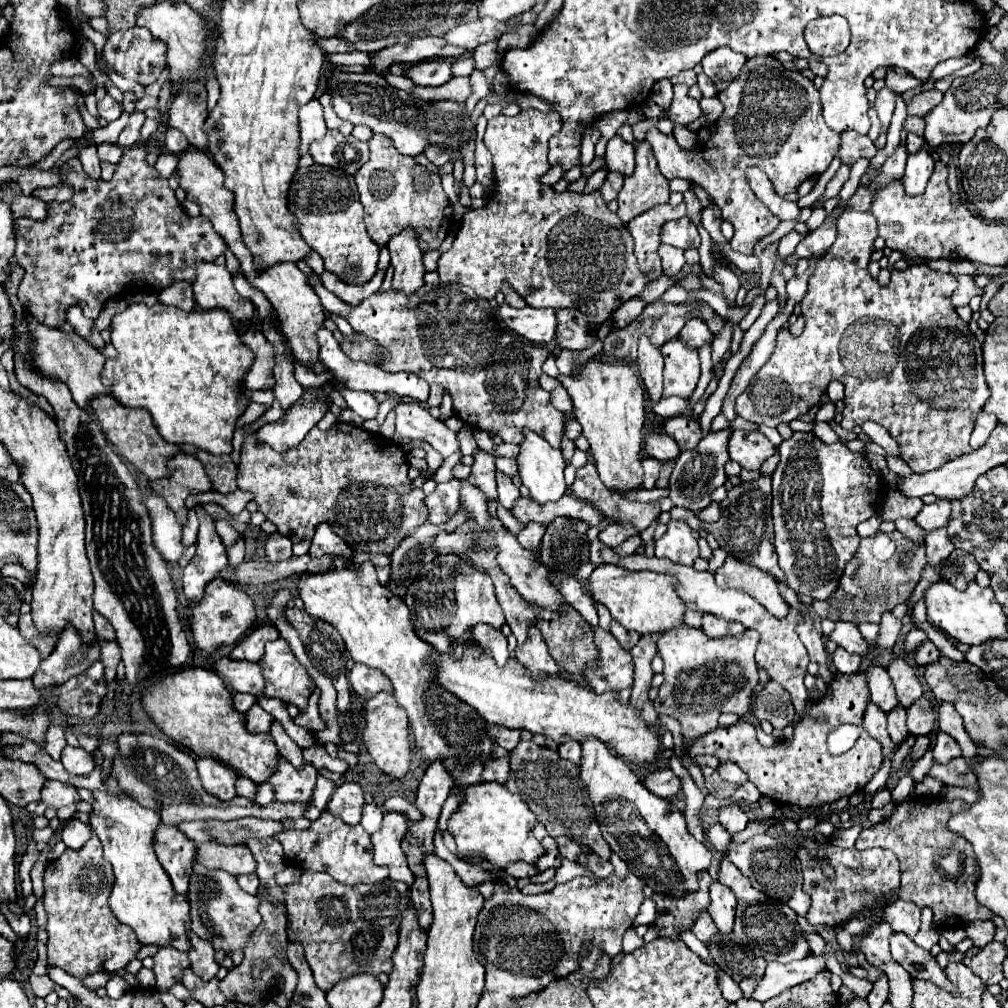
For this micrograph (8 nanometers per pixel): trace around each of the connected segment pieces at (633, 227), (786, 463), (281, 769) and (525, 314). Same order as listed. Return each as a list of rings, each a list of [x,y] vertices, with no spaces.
[[[659,204],[643,212],[639,218],[633,218],[627,224],[627,230],[635,240],[637,266],[649,280],[655,280],[661,276],[661,262],[657,256],[657,248],[661,244],[659,242],[661,226],[673,218],[683,218],[683,216],[685,216],[685,204],[679,204],[679,206]]]
[[[807,434],[805,436],[791,436],[789,440],[785,440],[779,448],[781,452],[781,462],[777,466],[777,470],[773,472],[773,524],[775,524],[775,540],[773,540],[773,546],[775,546],[775,552],[779,556],[779,568],[785,572],[785,578],[787,578],[787,584],[797,592],[797,594],[807,594],[811,596],[813,600],[825,600],[825,598],[831,598],[831,594],[835,594],[835,590],[839,588],[839,580],[841,580],[841,574],[845,570],[845,564],[855,556],[857,548],[859,548],[859,542],[861,542],[861,536],[857,534],[857,524],[871,518],[875,512],[877,512],[877,504],[879,504],[879,490],[881,490],[881,480],[879,476],[871,470],[867,458],[859,452],[851,452],[847,450],[841,442],[837,444],[823,444],[819,438],[809,438],[807,442]]]
[[[279,758],[279,766],[277,770],[269,776],[269,784],[273,786],[275,790],[275,800],[277,802],[307,802],[313,794],[313,788],[315,788],[315,778],[317,778],[317,770],[311,766],[311,764],[303,764],[301,768],[295,768],[293,764],[289,762],[281,762]]]
[[[499,304],[497,316],[509,330],[537,346],[547,346],[555,340],[555,310],[551,308],[535,310],[531,306],[525,306],[517,310],[507,304]]]

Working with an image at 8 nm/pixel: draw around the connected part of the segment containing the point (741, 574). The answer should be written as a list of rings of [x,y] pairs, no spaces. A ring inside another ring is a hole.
[[[727,558],[725,564],[715,572],[715,582],[721,588],[739,588],[765,606],[775,618],[783,618],[789,612],[789,606],[777,592],[775,578],[763,570],[757,570],[751,564]]]

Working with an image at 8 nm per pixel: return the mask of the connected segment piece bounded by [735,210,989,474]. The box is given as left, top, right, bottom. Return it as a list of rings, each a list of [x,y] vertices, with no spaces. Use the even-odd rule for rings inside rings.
[[[845,210],[841,214],[837,220],[837,240],[817,264],[807,294],[799,304],[805,318],[803,334],[793,338],[787,330],[779,332],[775,352],[751,378],[747,390],[737,396],[735,412],[749,422],[775,428],[781,422],[791,422],[809,412],[819,402],[821,392],[827,390],[829,382],[839,380],[845,386],[845,408],[840,426],[851,431],[867,420],[881,424],[899,442],[901,458],[911,470],[923,474],[971,452],[969,436],[975,428],[977,414],[989,398],[983,376],[981,344],[951,304],[951,294],[957,288],[957,278],[953,274],[933,270],[927,264],[917,264],[903,272],[893,272],[889,284],[879,286],[867,272],[877,236],[877,218],[871,212]]]

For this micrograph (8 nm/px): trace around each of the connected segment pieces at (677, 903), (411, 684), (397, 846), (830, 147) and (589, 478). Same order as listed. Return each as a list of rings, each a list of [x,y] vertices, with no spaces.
[[[707,870],[699,872],[699,888],[691,894],[693,898],[667,898],[665,894],[653,894],[653,902],[657,904],[657,930],[659,936],[667,936],[677,940],[677,926],[691,928],[693,920],[699,916],[699,912],[707,910],[709,906],[709,886],[711,886],[711,876]]]
[[[335,556],[333,566],[325,572],[303,572],[297,582],[297,592],[309,616],[325,620],[337,628],[355,662],[379,668],[387,674],[393,684],[395,700],[409,716],[417,750],[427,764],[443,758],[447,772],[451,772],[453,780],[461,784],[461,800],[467,786],[481,782],[483,762],[491,758],[491,748],[495,744],[483,730],[485,722],[477,720],[475,710],[433,682],[433,668],[425,664],[425,660],[433,660],[437,654],[415,634],[405,602],[377,582],[375,566],[369,560],[355,566],[341,556]]]
[[[387,812],[381,828],[375,834],[371,834],[375,862],[379,866],[389,868],[391,880],[399,880],[399,882],[405,882],[405,884],[413,882],[413,872],[409,870],[407,858],[401,850],[401,840],[409,832],[409,826],[411,826],[411,822],[405,814]]]
[[[755,56],[749,58],[741,70],[741,74],[723,90],[719,92],[719,98],[725,106],[721,118],[717,120],[717,128],[711,134],[711,138],[707,142],[697,144],[697,148],[693,152],[683,152],[677,144],[677,140],[673,138],[673,134],[661,134],[657,126],[647,130],[645,140],[653,146],[657,164],[661,174],[667,180],[673,178],[683,178],[689,180],[693,184],[699,184],[701,188],[705,188],[705,192],[711,196],[713,204],[717,204],[723,212],[723,220],[731,222],[735,226],[735,236],[729,242],[731,248],[735,252],[753,256],[755,244],[769,236],[777,226],[779,226],[779,218],[775,214],[771,214],[763,202],[751,192],[747,178],[745,178],[745,170],[749,166],[757,166],[761,168],[769,180],[773,182],[773,188],[779,196],[797,202],[797,186],[807,180],[811,174],[821,174],[827,170],[827,166],[833,162],[833,158],[837,156],[839,150],[839,134],[835,134],[823,120],[821,116],[821,102],[819,102],[819,90],[813,86],[813,80],[805,78],[801,72],[793,72],[793,70],[785,70],[783,64],[779,60],[775,60],[773,56]]]
[[[585,464],[577,470],[575,482],[571,484],[571,494],[579,500],[591,502],[605,518],[613,520],[615,524],[633,524],[637,532],[643,532],[661,514],[659,502],[631,502],[621,494],[607,490],[595,470],[595,464]]]

